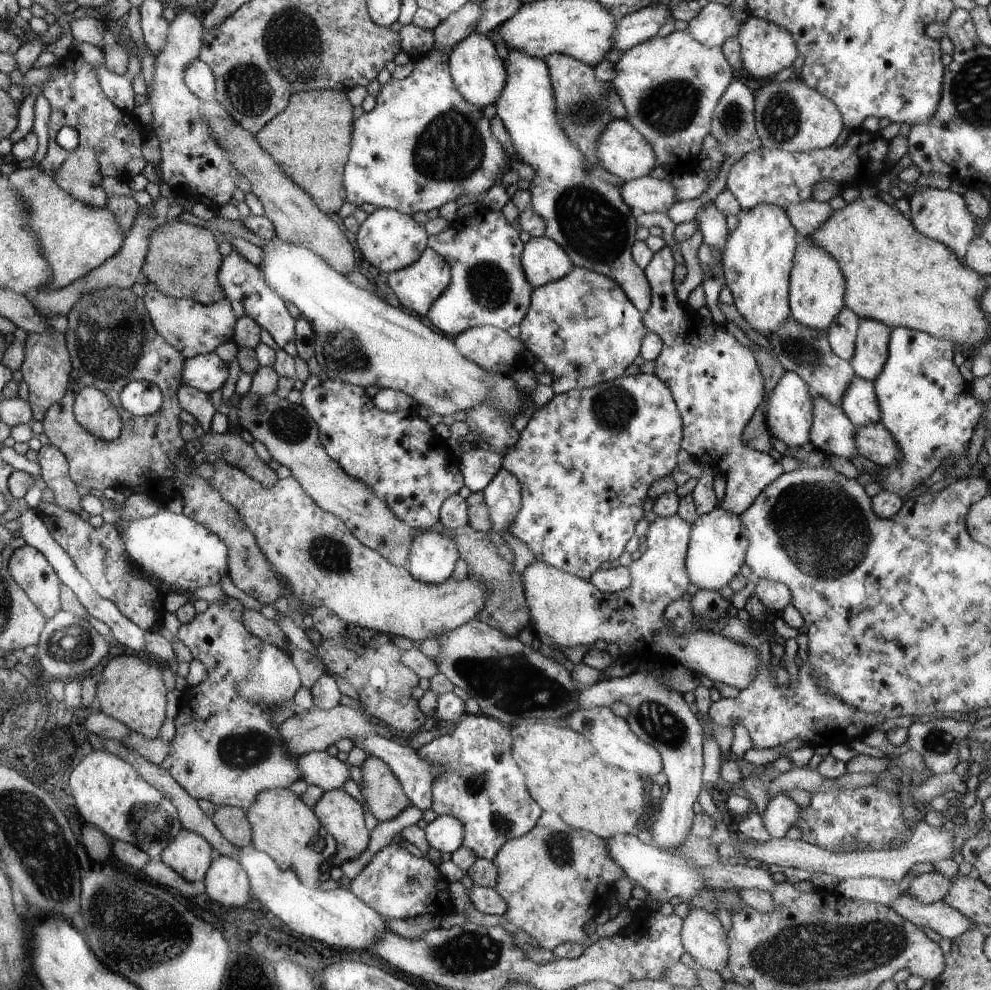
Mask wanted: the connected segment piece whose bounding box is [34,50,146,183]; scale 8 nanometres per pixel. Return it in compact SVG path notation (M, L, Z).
M71 51L61 62L49 67L54 69L54 76L44 85L42 84L36 92L48 99L51 113L48 120L49 139L48 150L44 158L39 162L40 168L52 176L57 175L61 166L69 159L71 152L64 150L56 144L56 132L62 126L70 126L79 132L80 140L86 140L89 147L95 152L98 170L102 176L111 176L129 183L133 176L144 170L144 158L142 158L142 132L143 127L138 120L126 110L119 110L108 100L100 89L96 70L92 64L88 64L80 53Z

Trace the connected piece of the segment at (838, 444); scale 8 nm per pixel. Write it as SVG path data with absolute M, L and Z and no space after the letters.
M813 394L814 424L810 432L810 443L828 458L841 456L847 460L858 457L856 454L856 426L839 406L830 404L826 398Z

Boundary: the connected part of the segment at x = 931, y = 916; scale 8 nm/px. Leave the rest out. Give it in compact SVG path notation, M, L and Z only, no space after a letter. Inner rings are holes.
M908 891L894 900L894 912L919 928L930 928L941 937L954 940L975 926L974 920L948 906L944 900L931 904L920 904Z

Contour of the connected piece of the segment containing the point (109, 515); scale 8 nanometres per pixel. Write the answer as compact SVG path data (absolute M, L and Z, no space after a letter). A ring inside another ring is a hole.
M159 502L161 508L152 516L138 520L123 519L113 510L102 514L105 523L116 524L122 528L127 554L149 578L157 578L169 587L196 590L204 587L220 587L229 572L229 548L216 533L192 518L174 514Z

